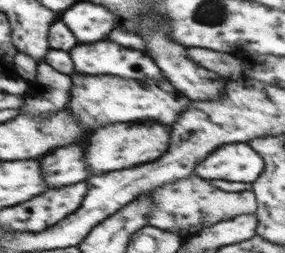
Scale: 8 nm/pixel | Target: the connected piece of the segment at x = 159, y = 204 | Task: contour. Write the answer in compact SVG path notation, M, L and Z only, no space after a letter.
M190 176L184 180L176 180L155 188L150 192L154 200L154 208L148 214L148 225L160 228L160 230L173 232L182 236L192 236L204 226L212 226L220 220L234 218L236 214L254 214L256 212L256 198L254 192L222 192L210 182Z

